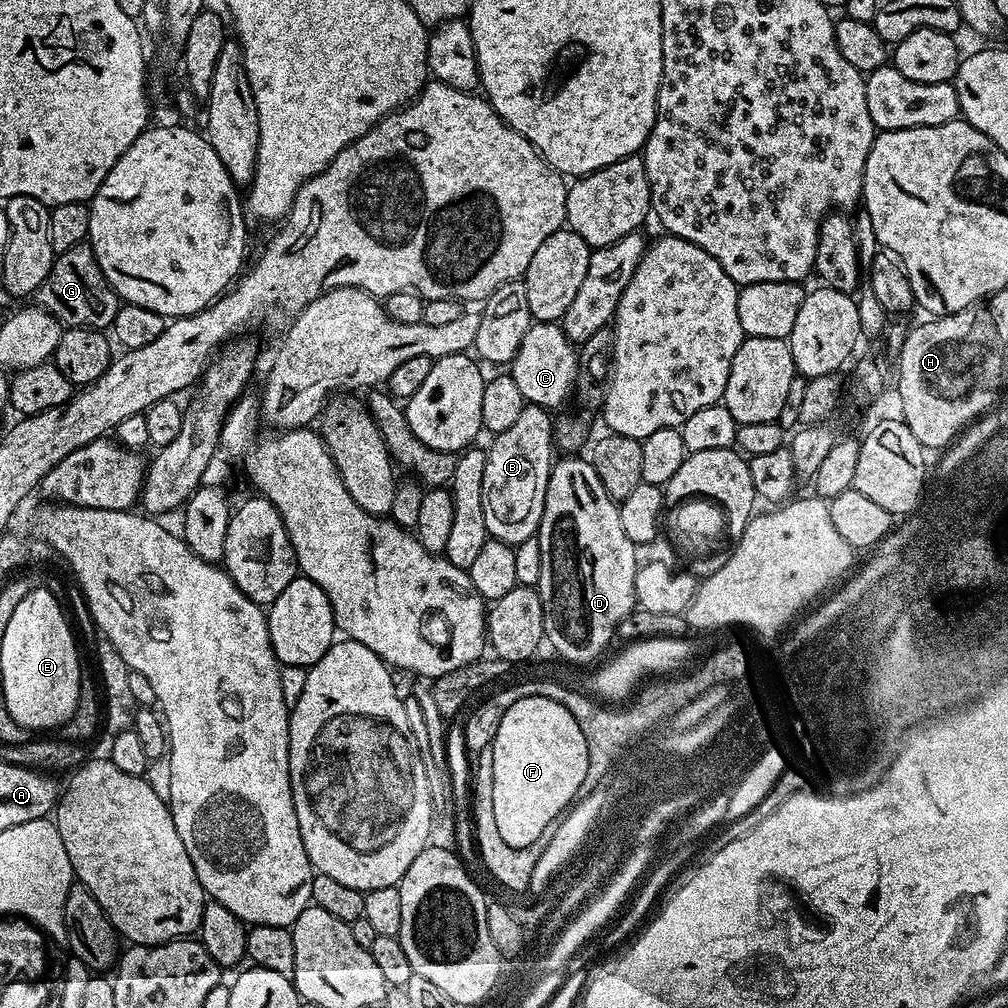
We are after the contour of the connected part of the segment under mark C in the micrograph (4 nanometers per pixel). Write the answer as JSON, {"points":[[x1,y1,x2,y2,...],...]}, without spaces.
{"points":[[534,322,518,346,518,354,510,365,510,375,522,390,525,401,549,410,556,410,573,395,578,373,578,352,566,338,563,327,556,322]]}

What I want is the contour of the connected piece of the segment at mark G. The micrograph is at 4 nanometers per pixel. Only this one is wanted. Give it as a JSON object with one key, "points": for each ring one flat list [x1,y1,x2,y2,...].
{"points":[[87,243,59,253,46,282,36,291,35,303,69,328,107,329,114,322,122,303,116,291,106,282,91,247]]}

